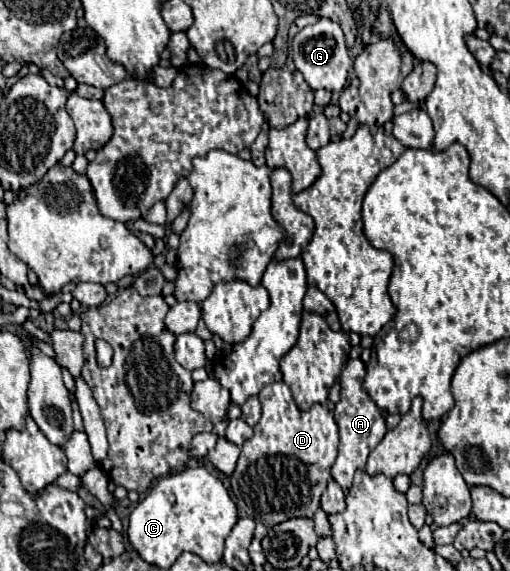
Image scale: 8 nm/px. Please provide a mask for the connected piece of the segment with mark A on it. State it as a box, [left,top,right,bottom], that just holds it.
[331,360,387,490]

